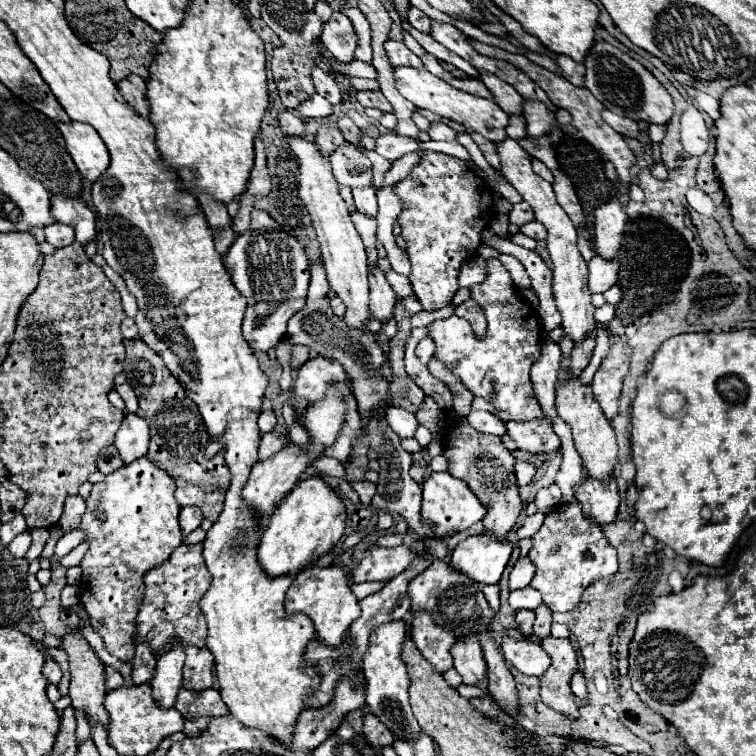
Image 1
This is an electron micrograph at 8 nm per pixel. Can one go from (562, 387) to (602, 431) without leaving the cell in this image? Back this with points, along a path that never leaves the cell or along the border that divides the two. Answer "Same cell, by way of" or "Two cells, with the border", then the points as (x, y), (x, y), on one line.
Same cell, by way of (584, 410)

